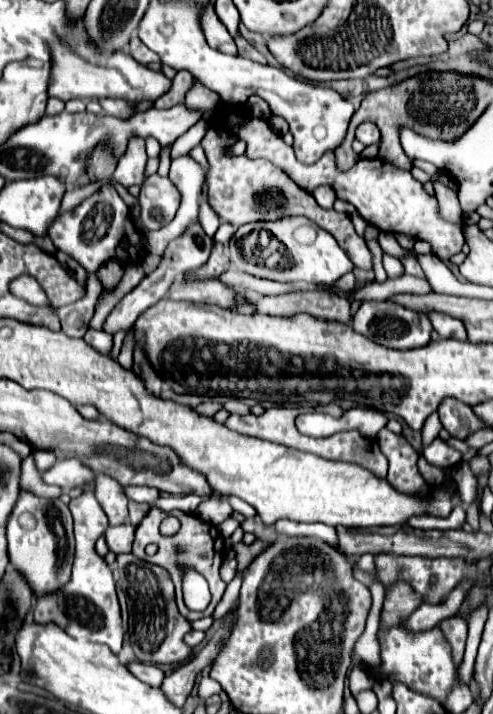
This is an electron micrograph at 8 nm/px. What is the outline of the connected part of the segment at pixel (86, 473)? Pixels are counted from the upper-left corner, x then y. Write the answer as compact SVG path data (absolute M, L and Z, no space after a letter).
M69 458L69 460L57 460L49 470L43 472L43 482L45 484L57 484L61 488L69 488L73 486L71 478L95 478L91 468L85 468L85 464L81 464L77 458Z

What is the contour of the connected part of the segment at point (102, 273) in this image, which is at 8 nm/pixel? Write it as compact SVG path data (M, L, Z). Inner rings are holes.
M109 260L107 264L103 264L99 270L97 270L103 286L115 286L121 276L123 276L123 266L119 260Z

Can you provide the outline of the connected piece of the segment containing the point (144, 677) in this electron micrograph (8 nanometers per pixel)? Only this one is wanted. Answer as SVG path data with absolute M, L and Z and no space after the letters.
M131 662L127 668L135 678L139 678L141 682L145 682L149 686L159 686L163 682L163 676L165 676L157 666L147 666L141 662Z

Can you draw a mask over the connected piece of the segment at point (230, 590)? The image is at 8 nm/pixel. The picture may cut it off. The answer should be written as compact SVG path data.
M237 575L227 585L221 601L216 606L212 614L214 621L225 616L225 614L235 605L239 597L242 580L243 580L243 577L241 575Z

